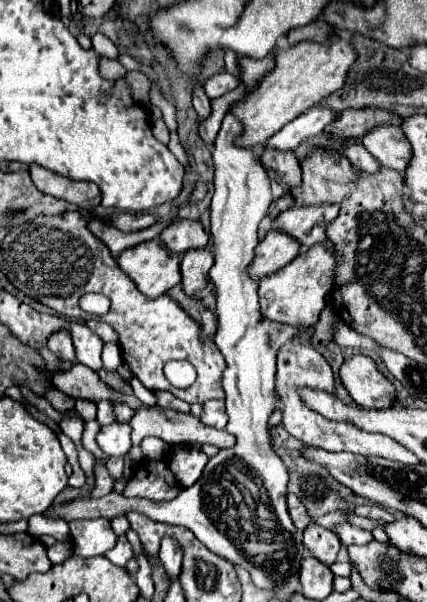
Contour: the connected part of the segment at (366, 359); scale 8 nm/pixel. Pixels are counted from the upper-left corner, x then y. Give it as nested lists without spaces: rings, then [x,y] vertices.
[[[354,356],[346,360],[340,368],[340,378],[348,390],[348,394],[354,398],[354,402],[368,410],[384,410],[390,408],[394,402],[394,384],[378,370],[376,362],[370,356]]]

